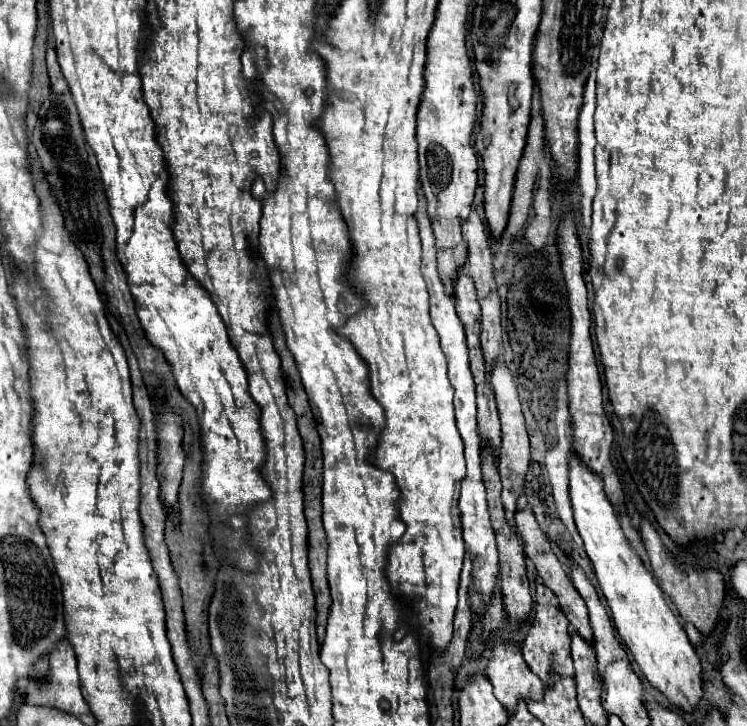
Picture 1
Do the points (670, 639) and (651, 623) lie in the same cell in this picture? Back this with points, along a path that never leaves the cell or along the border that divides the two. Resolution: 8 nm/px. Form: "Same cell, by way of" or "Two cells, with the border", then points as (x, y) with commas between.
Same cell, by way of (660, 633)

